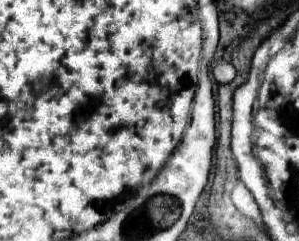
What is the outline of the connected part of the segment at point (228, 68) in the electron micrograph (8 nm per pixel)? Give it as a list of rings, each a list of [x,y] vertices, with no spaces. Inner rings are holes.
[[[218,60],[218,62],[212,64],[212,74],[214,74],[214,78],[216,78],[218,84],[226,84],[226,82],[232,82],[234,80],[236,70],[234,70],[234,66],[230,62]]]

